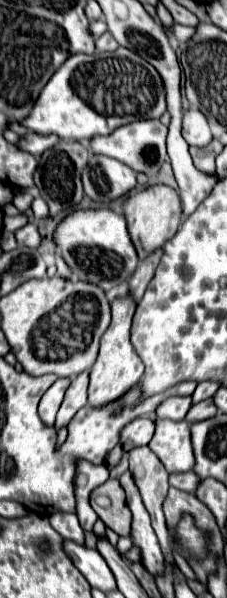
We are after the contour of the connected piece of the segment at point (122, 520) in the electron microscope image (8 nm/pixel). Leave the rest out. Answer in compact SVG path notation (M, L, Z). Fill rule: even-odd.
M108 479L104 485L94 489L94 493L90 497L90 505L98 513L98 517L104 521L104 525L108 529L116 531L120 537L128 537L132 517L130 517L130 509L126 507L124 489L122 489L122 485L118 485L118 479ZM96 495L106 495L108 497L108 505L100 507L94 501Z

